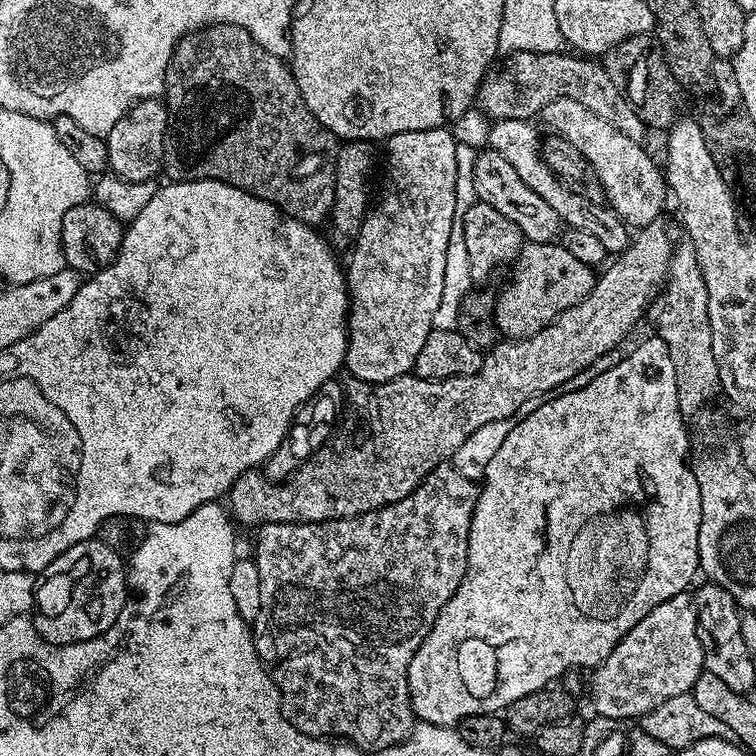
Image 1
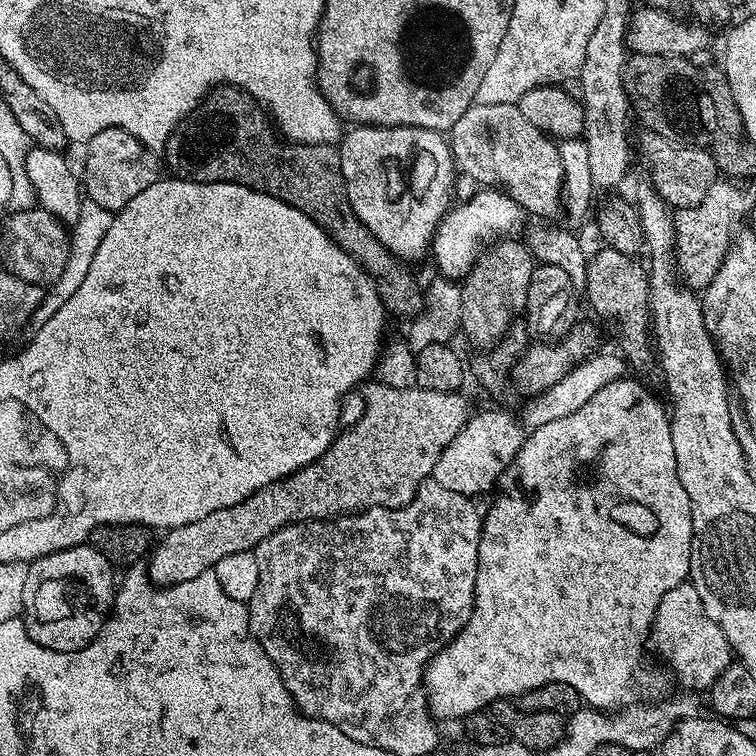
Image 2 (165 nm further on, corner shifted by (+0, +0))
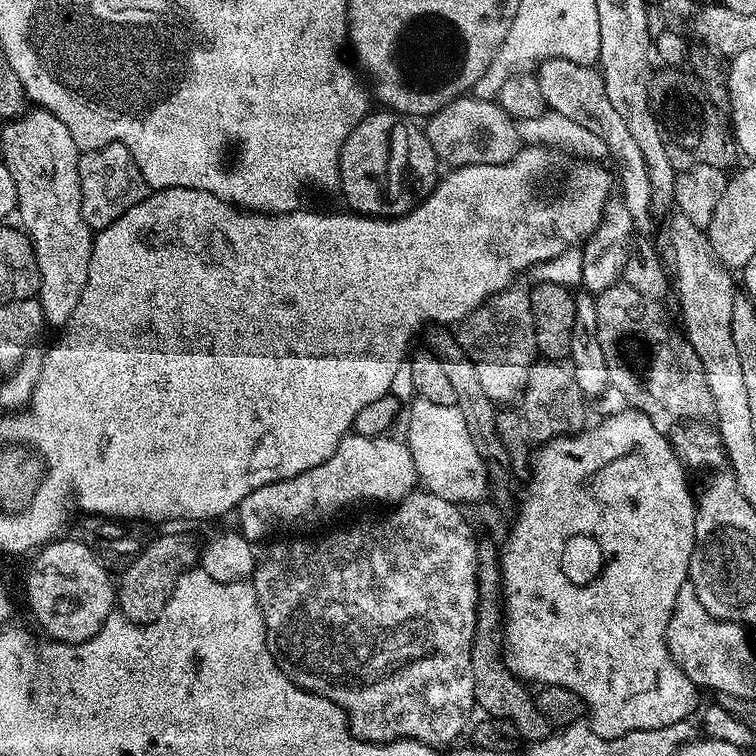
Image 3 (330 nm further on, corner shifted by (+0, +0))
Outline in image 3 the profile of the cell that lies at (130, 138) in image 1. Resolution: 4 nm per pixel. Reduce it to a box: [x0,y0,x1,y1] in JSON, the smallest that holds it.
[80,144,146,230]

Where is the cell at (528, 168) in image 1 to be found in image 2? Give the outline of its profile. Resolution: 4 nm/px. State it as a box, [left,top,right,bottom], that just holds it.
[462,103,566,218]

